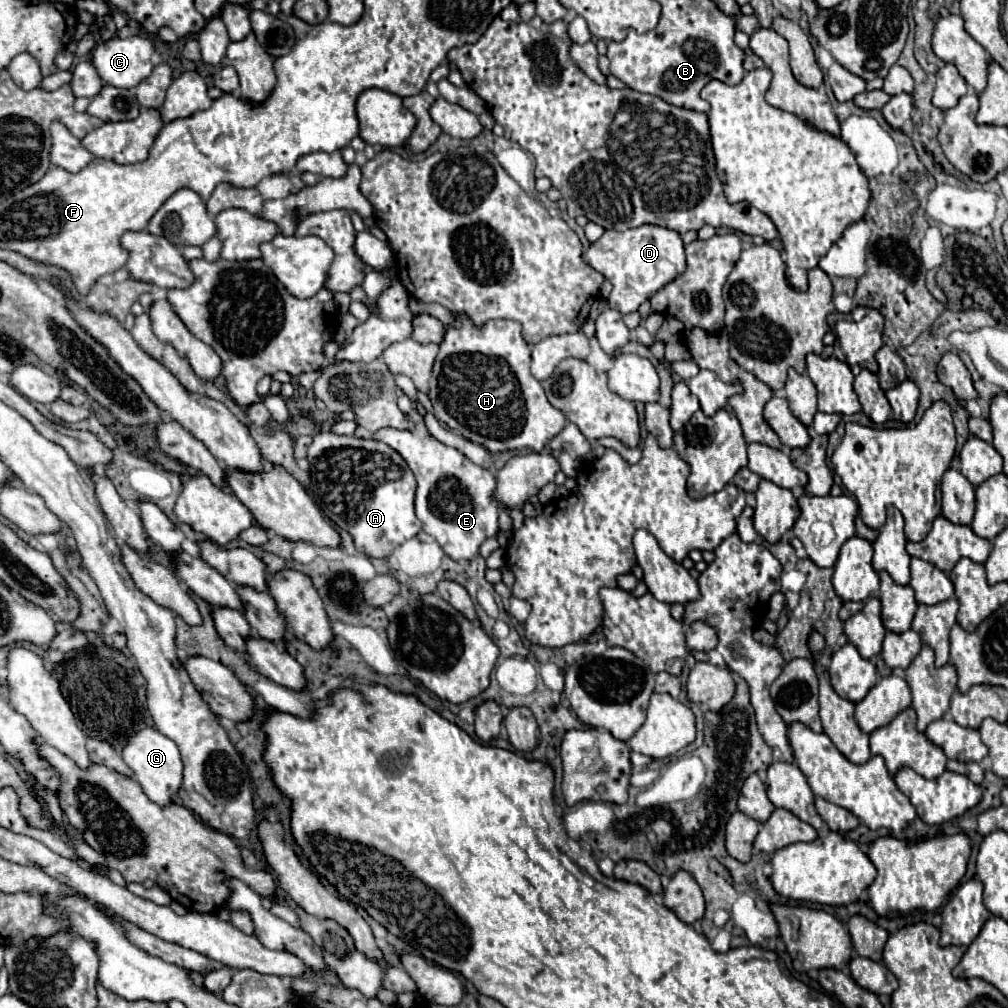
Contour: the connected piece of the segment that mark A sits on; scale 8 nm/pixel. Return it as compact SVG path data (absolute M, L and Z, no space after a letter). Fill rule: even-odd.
M320 431L314 435L312 445L308 447L308 461L310 461L310 477L312 477L312 497L316 505L324 511L324 515L332 523L336 523L340 529L352 535L354 547L358 551L370 557L386 557L402 541L416 537L416 533L422 529L422 523L414 515L414 491L416 491L414 475L406 465L406 461L386 443ZM376 475L402 475L402 477L384 479Z

